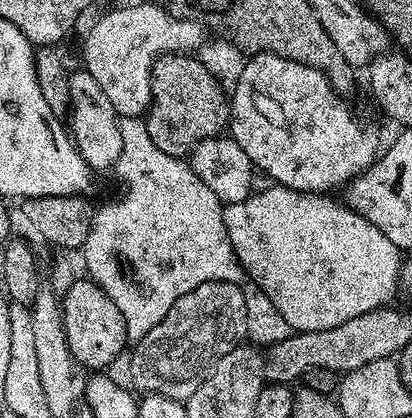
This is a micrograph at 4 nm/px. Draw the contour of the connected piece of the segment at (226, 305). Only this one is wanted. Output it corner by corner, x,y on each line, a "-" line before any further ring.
222,280
203,282
203,286
195,286
195,290
183,294
183,298
179,298
175,306
171,306
171,310
163,314
159,326
147,330
145,337
136,341
134,348
137,349
129,360
129,376
134,384
132,387
141,394
166,396
184,402
195,393
215,361
246,339
250,328
251,309
245,301
245,289
242,285

